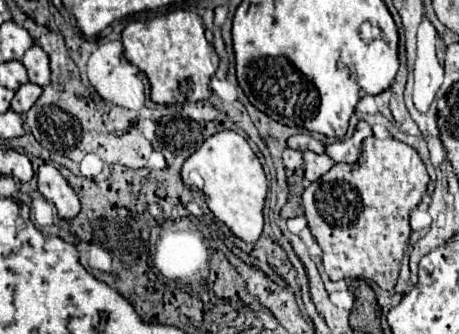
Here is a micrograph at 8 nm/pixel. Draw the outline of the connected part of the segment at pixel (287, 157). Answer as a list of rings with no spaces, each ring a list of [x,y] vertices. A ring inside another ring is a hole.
[[[285,149],[285,151],[283,151],[283,163],[285,163],[285,169],[287,169],[287,171],[295,171],[295,169],[303,167],[301,153],[295,151],[295,149]]]

